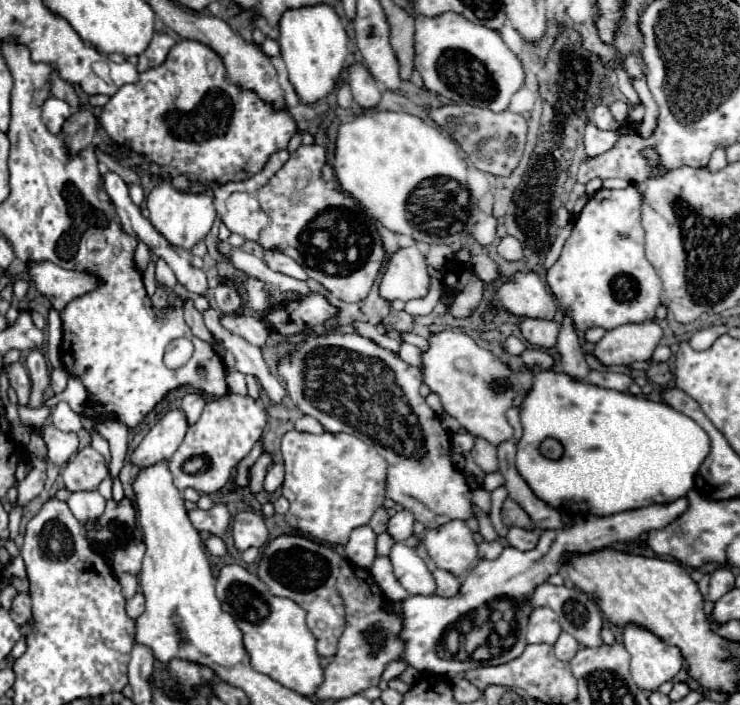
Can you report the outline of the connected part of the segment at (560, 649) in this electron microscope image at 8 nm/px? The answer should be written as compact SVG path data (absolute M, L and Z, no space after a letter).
M561 633L559 639L557 639L557 643L553 647L555 647L557 659L561 659L561 661L571 661L573 655L579 651L577 639L573 635L569 635L569 633Z

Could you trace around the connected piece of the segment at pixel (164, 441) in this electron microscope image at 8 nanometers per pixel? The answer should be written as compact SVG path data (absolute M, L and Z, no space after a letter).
M171 409L145 435L145 439L133 453L133 461L139 467L145 467L145 465L153 465L157 461L169 459L183 443L187 429L189 429L189 423L185 419L185 413L181 409Z

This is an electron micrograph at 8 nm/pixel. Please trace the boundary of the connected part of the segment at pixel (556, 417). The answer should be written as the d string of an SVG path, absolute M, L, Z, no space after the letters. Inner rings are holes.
M533 367L533 379L531 379L531 389L525 395L523 403L521 403L521 425L523 425L523 437L517 443L517 471L521 473L521 477L529 483L529 487L533 487L533 493L543 499L545 503L549 503L551 507L559 509L559 511L569 511L569 513L593 513L593 515L613 515L613 513L621 513L625 509L639 509L639 507L647 507L647 505L655 505L655 503L673 503L677 499L681 499L691 487L693 487L693 479L697 475L697 469L701 467L701 463L705 461L705 457L709 455L709 437L705 435L705 431L687 415L681 415L679 411L673 411L673 407L665 405L665 403L655 403L651 399L645 397L637 397L637 395L629 395L629 393L619 393L613 389L603 389L585 381L577 381L565 373L557 373L551 369L541 369L541 367ZM545 437L553 437L557 441L563 443L565 447L565 457L561 457L559 461L549 461L539 453L539 443Z

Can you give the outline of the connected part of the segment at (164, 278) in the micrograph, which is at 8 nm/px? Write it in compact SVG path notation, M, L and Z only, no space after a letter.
M159 259L159 261L157 261L157 269L155 269L155 273L157 273L157 281L159 281L159 285L169 287L169 289L173 289L173 287L177 285L175 273L171 271L171 267L169 267L163 259Z

